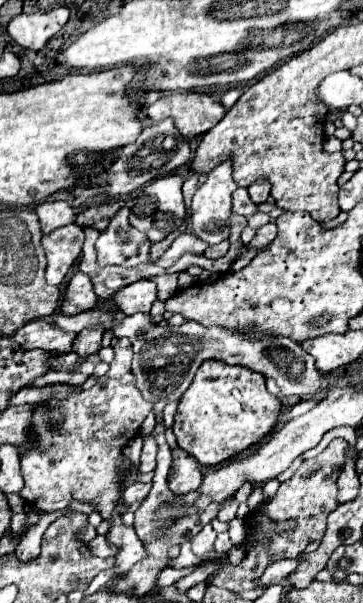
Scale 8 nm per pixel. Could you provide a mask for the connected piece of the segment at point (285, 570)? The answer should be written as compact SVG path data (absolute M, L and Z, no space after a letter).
M296 558L296 560L280 560L280 562L270 564L266 568L264 576L262 576L262 584L270 586L270 582L274 582L274 580L284 580L296 568L298 562L300 562L300 558Z

